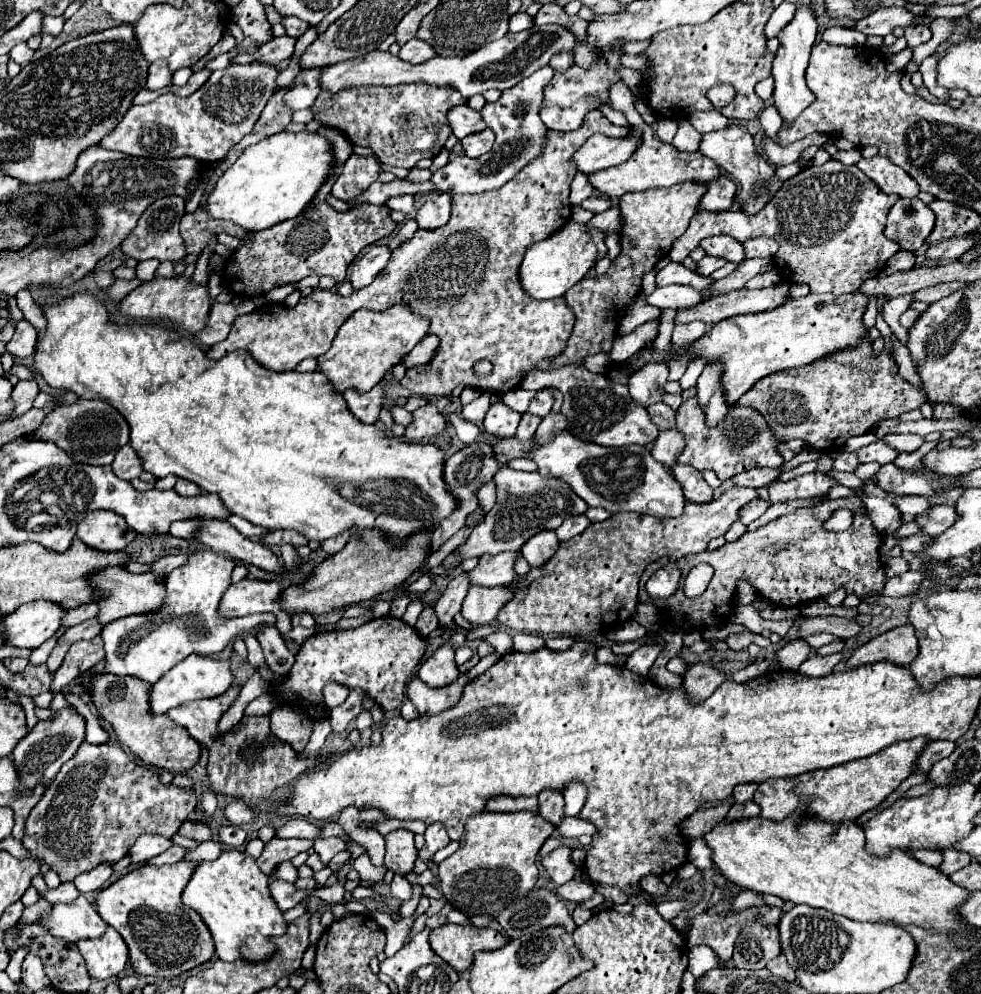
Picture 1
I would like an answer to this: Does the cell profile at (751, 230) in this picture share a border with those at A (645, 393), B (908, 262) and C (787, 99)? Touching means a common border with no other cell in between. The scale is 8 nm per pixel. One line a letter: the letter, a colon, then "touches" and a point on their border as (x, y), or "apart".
A: apart
B: touches (889, 259)
C: apart

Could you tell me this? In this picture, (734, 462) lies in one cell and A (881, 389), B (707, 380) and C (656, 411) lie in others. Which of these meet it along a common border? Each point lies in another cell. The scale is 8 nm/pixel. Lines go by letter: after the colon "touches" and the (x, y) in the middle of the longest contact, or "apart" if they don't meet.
A: touches (761, 416)
B: touches (704, 414)
C: touches (675, 419)

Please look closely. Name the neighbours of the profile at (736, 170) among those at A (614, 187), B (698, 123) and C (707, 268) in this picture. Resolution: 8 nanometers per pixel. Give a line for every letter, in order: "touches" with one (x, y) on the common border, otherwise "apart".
A: touches (711, 160)
B: touches (717, 130)
C: apart

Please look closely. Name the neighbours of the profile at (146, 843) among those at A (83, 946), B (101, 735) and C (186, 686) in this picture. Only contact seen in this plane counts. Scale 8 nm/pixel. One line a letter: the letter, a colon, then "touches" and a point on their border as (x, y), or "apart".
A: apart
B: apart
C: apart

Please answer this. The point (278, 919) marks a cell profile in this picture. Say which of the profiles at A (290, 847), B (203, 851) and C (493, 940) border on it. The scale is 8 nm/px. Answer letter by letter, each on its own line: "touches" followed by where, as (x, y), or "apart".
A: touches (261, 869)
B: touches (215, 859)
C: apart

